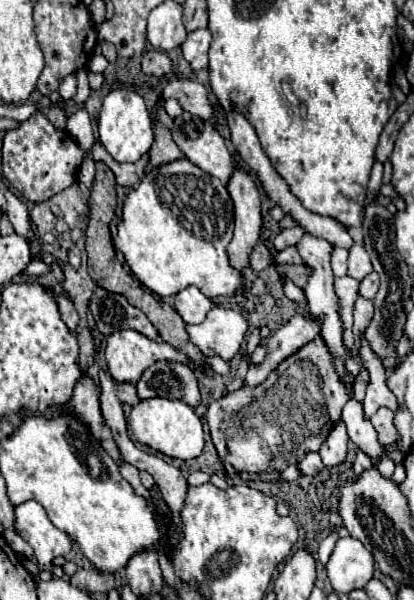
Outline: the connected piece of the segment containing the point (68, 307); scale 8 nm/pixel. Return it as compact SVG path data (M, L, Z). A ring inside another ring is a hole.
M51 291L51 295L53 295L53 299L55 299L57 307L59 307L59 313L61 313L63 323L65 323L71 331L75 331L75 329L77 329L77 323L79 323L79 315L77 315L77 311L75 311L73 301L71 301L69 297L57 295L57 293L53 293L53 291Z

